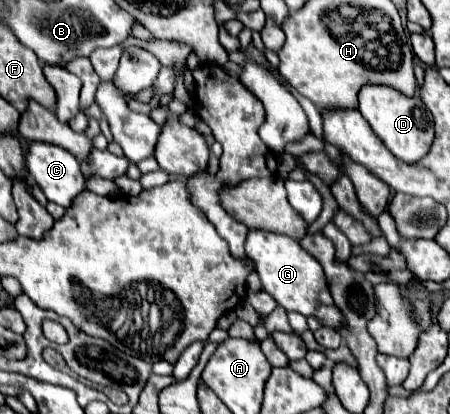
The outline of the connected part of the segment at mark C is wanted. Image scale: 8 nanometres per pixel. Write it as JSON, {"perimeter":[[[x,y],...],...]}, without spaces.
{"perimeter":[[[26,142],[24,156],[26,156],[28,174],[36,180],[36,184],[42,188],[42,192],[46,194],[46,198],[50,202],[68,208],[72,198],[84,190],[84,178],[80,172],[80,162],[76,160],[74,154],[70,154],[62,146],[48,144],[48,142]]]}

